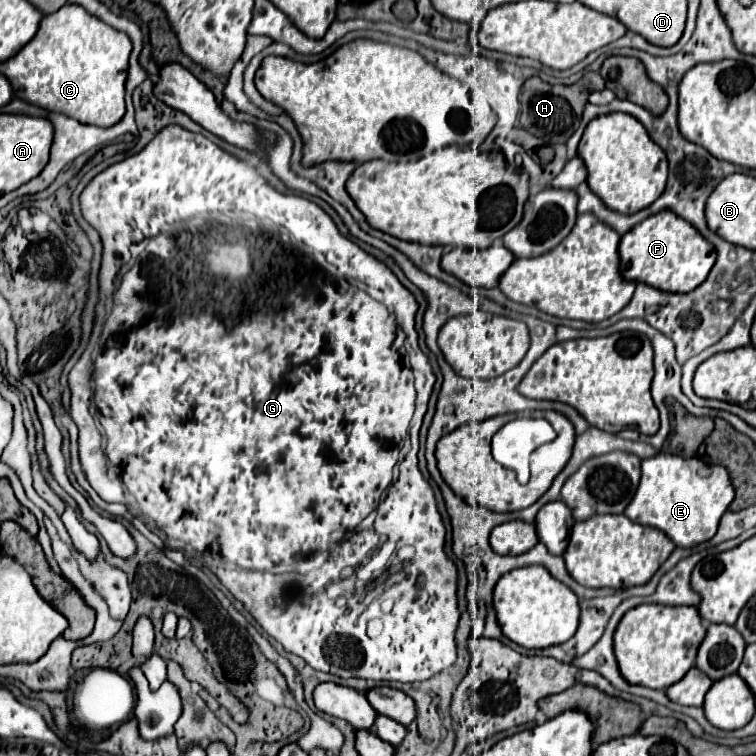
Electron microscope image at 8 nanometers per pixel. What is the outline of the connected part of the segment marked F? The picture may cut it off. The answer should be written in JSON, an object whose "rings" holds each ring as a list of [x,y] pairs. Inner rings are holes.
{"rings":[[[664,209],[636,227],[632,227],[620,239],[620,271],[630,281],[642,281],[662,291],[672,293],[688,293],[696,289],[708,277],[710,269],[716,263],[716,249],[710,241],[704,239],[692,225],[688,225],[670,209]]]}

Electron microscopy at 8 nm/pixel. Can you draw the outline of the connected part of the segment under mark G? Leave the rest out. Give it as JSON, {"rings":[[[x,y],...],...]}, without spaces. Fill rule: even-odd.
{"rings":[[[178,125],[164,127],[164,129],[162,129],[162,131],[160,131],[160,133],[158,133],[158,135],[156,135],[156,137],[154,137],[154,139],[152,139],[152,141],[150,141],[150,143],[148,143],[148,145],[146,145],[140,153],[138,153],[138,155],[132,155],[132,157],[128,157],[128,159],[124,159],[124,161],[120,161],[120,163],[114,163],[114,165],[110,165],[108,169],[104,169],[102,173],[98,173],[98,175],[90,181],[90,185],[82,191],[82,195],[80,195],[80,205],[82,205],[84,219],[86,219],[88,223],[92,223],[92,225],[98,229],[98,233],[100,233],[100,237],[102,237],[102,243],[104,243],[104,257],[102,257],[102,269],[100,269],[100,285],[116,285],[116,277],[118,277],[118,273],[120,273],[120,267],[124,267],[124,265],[130,261],[130,251],[128,251],[128,249],[130,249],[130,245],[140,243],[140,241],[144,241],[144,239],[148,239],[148,237],[156,237],[156,235],[162,231],[162,227],[164,227],[164,225],[173,226],[173,229],[175,230],[174,243],[176,243],[174,251],[170,253],[170,259],[160,259],[160,257],[154,257],[154,255],[150,255],[150,257],[148,257],[148,259],[144,259],[144,261],[140,261],[140,259],[138,259],[138,261],[136,261],[136,265],[134,265],[134,267],[132,267],[132,269],[130,269],[130,271],[122,277],[122,281],[120,281],[120,285],[118,285],[118,289],[116,289],[116,293],[114,293],[114,309],[112,309],[110,317],[106,319],[106,325],[103,326],[102,331],[100,331],[100,335],[94,335],[92,330],[84,355],[82,355],[82,357],[80,357],[80,361],[74,365],[74,369],[70,371],[70,377],[68,377],[68,383],[70,383],[70,389],[72,389],[70,415],[72,415],[72,419],[74,419],[74,423],[78,425],[78,431],[80,431],[80,437],[78,437],[78,445],[80,445],[80,463],[82,463],[82,469],[84,469],[86,479],[88,479],[88,483],[92,485],[92,489],[94,489],[94,491],[96,491],[96,493],[104,499],[104,501],[110,501],[110,503],[124,503],[124,505],[128,505],[128,507],[134,511],[134,515],[138,515],[140,519],[148,519],[148,523],[152,525],[152,529],[154,529],[158,535],[162,535],[162,533],[164,533],[162,537],[166,537],[166,539],[176,539],[176,541],[182,541],[182,543],[190,545],[190,547],[194,549],[194,557],[196,557],[198,561],[202,561],[202,565],[208,565],[208,567],[210,567],[210,569],[218,575],[218,579],[224,583],[224,587],[226,587],[226,589],[228,589],[228,591],[230,591],[236,599],[240,599],[240,601],[244,603],[244,607],[246,607],[246,609],[252,613],[252,617],[254,617],[254,619],[262,625],[262,629],[264,629],[268,635],[272,635],[276,641],[280,641],[288,653],[294,653],[294,655],[302,657],[302,659],[304,659],[304,661],[306,661],[312,669],[316,669],[316,671],[332,673],[332,675],[342,677],[342,679],[358,677],[358,679],[372,679],[372,681],[400,681],[400,683],[416,683],[416,681],[426,681],[426,679],[430,679],[430,677],[438,675],[440,671],[444,671],[444,669],[452,667],[452,665],[456,663],[456,629],[458,629],[458,625],[460,625],[460,617],[462,617],[462,611],[460,611],[460,607],[458,607],[458,595],[456,595],[456,593],[458,593],[458,569],[456,569],[456,565],[448,559],[448,555],[446,555],[446,551],[444,551],[444,543],[446,543],[446,527],[444,527],[442,515],[440,515],[440,511],[438,511],[438,505],[436,505],[436,499],[434,499],[434,491],[432,491],[430,483],[424,479],[424,475],[422,475],[418,467],[417,454],[419,451],[419,431],[423,423],[424,415],[426,411],[428,411],[428,399],[430,399],[432,387],[434,387],[434,383],[436,383],[436,377],[434,377],[434,373],[432,373],[432,365],[430,365],[428,357],[426,357],[426,355],[420,351],[420,347],[418,347],[418,333],[416,333],[416,329],[414,329],[414,315],[416,315],[416,311],[418,311],[418,303],[416,303],[414,295],[412,295],[412,293],[410,293],[410,291],[408,291],[408,289],[406,289],[406,287],[404,287],[404,285],[396,279],[396,275],[394,275],[394,273],[392,273],[392,271],[390,271],[384,263],[380,263],[378,259],[374,259],[372,255],[368,255],[366,251],[362,251],[362,249],[360,249],[356,243],[352,243],[350,239],[346,239],[346,237],[338,231],[338,227],[334,225],[334,221],[330,219],[330,216],[327,213],[324,213],[324,211],[322,211],[316,203],[312,203],[312,201],[308,201],[308,199],[302,199],[302,197],[298,197],[298,195],[282,195],[282,193],[278,193],[278,191],[276,191],[274,187],[270,187],[270,185],[268,185],[268,183],[266,183],[266,181],[264,181],[264,179],[262,179],[262,177],[260,177],[260,175],[258,175],[258,173],[256,173],[256,171],[248,165],[248,163],[244,163],[244,161],[236,159],[234,155],[230,155],[230,153],[222,151],[218,145],[214,145],[212,141],[208,141],[204,135],[200,135],[200,133],[190,133],[190,131],[186,131],[186,129],[178,127]],[[272,237],[276,239],[268,245],[268,249],[264,249],[264,247],[262,247],[262,241],[264,242],[265,240],[267,242]],[[299,243],[304,243],[304,245],[309,245],[310,247],[307,249],[299,249]],[[218,259],[226,259],[226,271],[218,271],[218,269],[216,269]],[[134,413],[140,413],[140,421],[134,421]],[[410,419],[412,419],[409,431],[411,450],[399,464],[398,481],[396,481],[396,483],[390,487],[390,491],[388,491],[388,513],[378,515],[378,525],[376,525],[376,521],[374,521],[374,529],[376,529],[376,533],[378,533],[378,535],[384,535],[386,539],[390,539],[392,543],[396,543],[396,549],[397,547],[402,547],[402,545],[412,545],[412,547],[416,549],[416,555],[414,555],[414,559],[412,559],[412,561],[404,567],[404,573],[406,573],[406,575],[404,575],[404,579],[402,579],[400,583],[396,583],[396,585],[392,585],[390,588],[385,588],[385,580],[383,580],[383,576],[381,576],[381,581],[377,581],[374,589],[366,594],[364,600],[353,607],[347,616],[348,619],[346,619],[346,609],[340,609],[340,607],[336,607],[336,605],[347,605],[347,597],[351,596],[351,594],[355,592],[354,574],[349,578],[346,578],[344,575],[344,579],[340,574],[340,581],[330,583],[331,573],[329,573],[328,570],[323,569],[323,566],[317,571],[314,571],[314,573],[310,573],[310,575],[300,575],[298,571],[292,571],[292,573],[284,571],[281,563],[284,563],[285,566],[286,563],[288,563],[287,566],[292,567],[296,561],[305,560],[305,558],[317,551],[330,552],[335,545],[338,545],[344,539],[346,531],[354,531],[354,529],[358,527],[358,523],[360,523],[364,517],[368,517],[368,515],[370,515],[370,513],[378,507],[378,503],[380,503],[380,495],[382,495],[382,493],[384,493],[384,489],[390,485],[390,481],[378,481],[378,485],[374,485],[376,481],[372,481],[372,489],[358,489],[358,481],[362,481],[362,485],[370,485],[368,475],[374,475],[374,465],[380,465],[380,449],[402,449],[402,445],[404,445],[404,441],[406,441],[406,437],[408,437],[408,425],[410,425]],[[96,424],[99,424],[102,427],[106,438],[105,454],[107,457],[107,469],[100,469],[100,457],[104,457],[104,445],[102,445],[102,433],[100,433],[100,429],[98,429],[98,425]],[[334,455],[340,455],[340,463],[330,465],[330,459],[334,459]],[[369,605],[394,605],[394,609],[382,617],[382,621],[384,621],[382,633],[380,633],[376,639],[372,639],[372,637],[368,637],[368,635],[351,635],[353,630],[352,628],[355,626],[358,617]]]}

